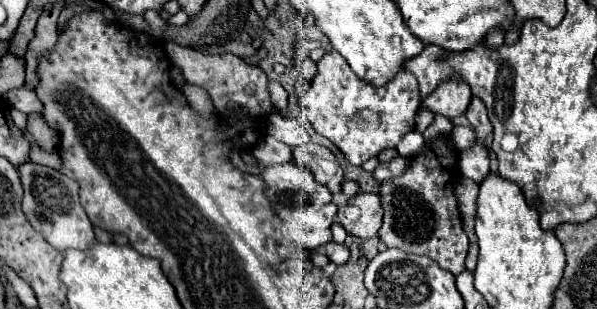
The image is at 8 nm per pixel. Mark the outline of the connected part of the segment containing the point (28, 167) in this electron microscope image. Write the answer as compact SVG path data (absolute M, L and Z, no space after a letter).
M25 161L23 165L17 167L21 185L23 185L23 201L21 201L21 211L31 223L31 227L55 249L65 251L65 249L85 249L91 245L95 239L93 227L87 215L83 215L83 207L79 203L79 183L65 173L37 165L31 161Z

